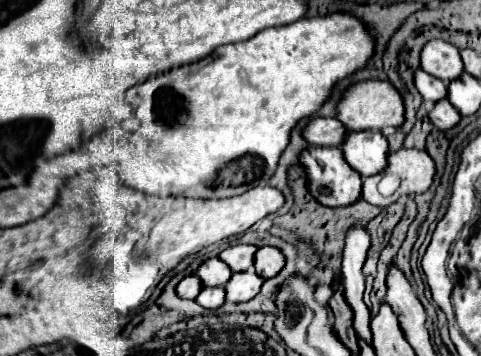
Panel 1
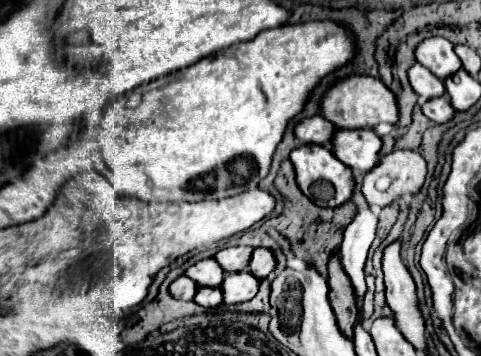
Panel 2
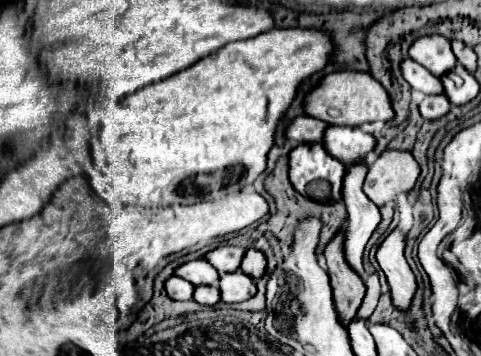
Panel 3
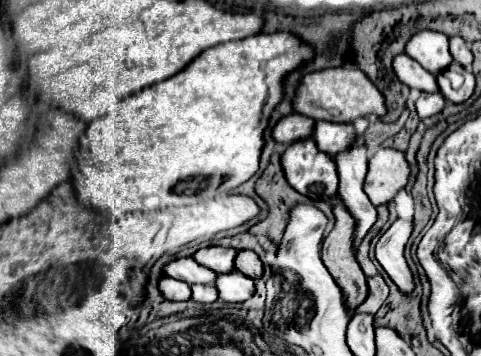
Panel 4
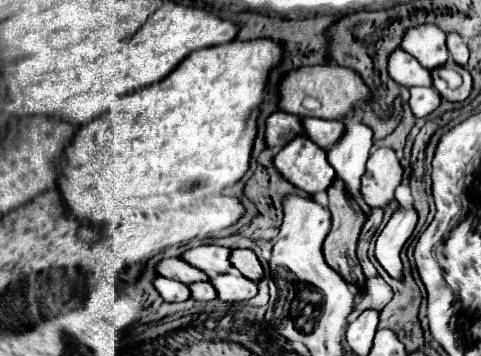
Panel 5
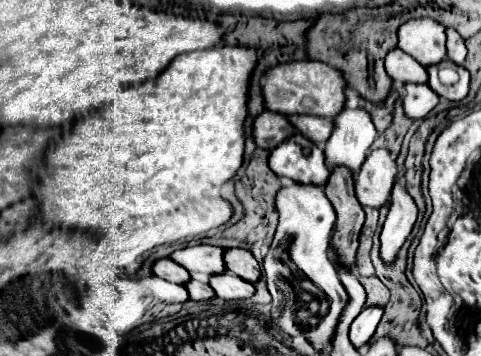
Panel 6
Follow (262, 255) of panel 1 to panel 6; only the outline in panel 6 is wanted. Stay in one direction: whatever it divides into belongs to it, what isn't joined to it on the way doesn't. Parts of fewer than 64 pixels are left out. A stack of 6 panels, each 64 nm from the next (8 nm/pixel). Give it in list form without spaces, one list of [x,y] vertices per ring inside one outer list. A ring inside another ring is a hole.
[[[244,248],[226,250],[224,252],[224,264],[230,272],[234,272],[236,276],[240,276],[248,282],[258,282],[262,278],[260,264],[250,250],[244,250]]]

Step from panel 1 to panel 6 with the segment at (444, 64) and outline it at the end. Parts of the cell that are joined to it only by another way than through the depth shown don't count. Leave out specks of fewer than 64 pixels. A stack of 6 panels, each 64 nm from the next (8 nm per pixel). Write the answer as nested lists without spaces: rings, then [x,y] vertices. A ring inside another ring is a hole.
[[[408,20],[400,26],[398,38],[398,46],[426,68],[440,64],[446,58],[444,26],[440,26],[436,20]]]

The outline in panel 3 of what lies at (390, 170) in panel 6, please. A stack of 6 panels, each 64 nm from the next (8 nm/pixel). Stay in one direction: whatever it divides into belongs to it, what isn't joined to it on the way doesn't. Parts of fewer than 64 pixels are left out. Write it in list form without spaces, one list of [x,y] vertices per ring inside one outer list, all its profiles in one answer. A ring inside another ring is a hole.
[[[386,150],[368,166],[364,180],[364,194],[376,204],[384,206],[398,194],[414,190],[420,176],[420,166],[412,152]]]

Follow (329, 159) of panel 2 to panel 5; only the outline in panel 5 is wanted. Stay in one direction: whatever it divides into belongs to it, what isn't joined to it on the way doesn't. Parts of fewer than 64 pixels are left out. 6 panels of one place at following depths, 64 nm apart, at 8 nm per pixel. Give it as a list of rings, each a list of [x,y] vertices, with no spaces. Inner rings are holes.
[[[306,134],[288,142],[274,158],[274,166],[290,184],[310,196],[326,192],[326,188],[332,186],[332,180],[336,180],[326,150],[318,148]]]

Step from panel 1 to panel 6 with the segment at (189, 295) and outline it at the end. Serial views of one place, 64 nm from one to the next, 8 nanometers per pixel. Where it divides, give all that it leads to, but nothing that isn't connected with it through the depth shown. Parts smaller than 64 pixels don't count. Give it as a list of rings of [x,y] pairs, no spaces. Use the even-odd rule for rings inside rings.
[[[156,276],[150,278],[148,294],[158,300],[164,300],[164,302],[186,302],[188,300],[188,292],[184,290],[184,286],[156,278]]]

